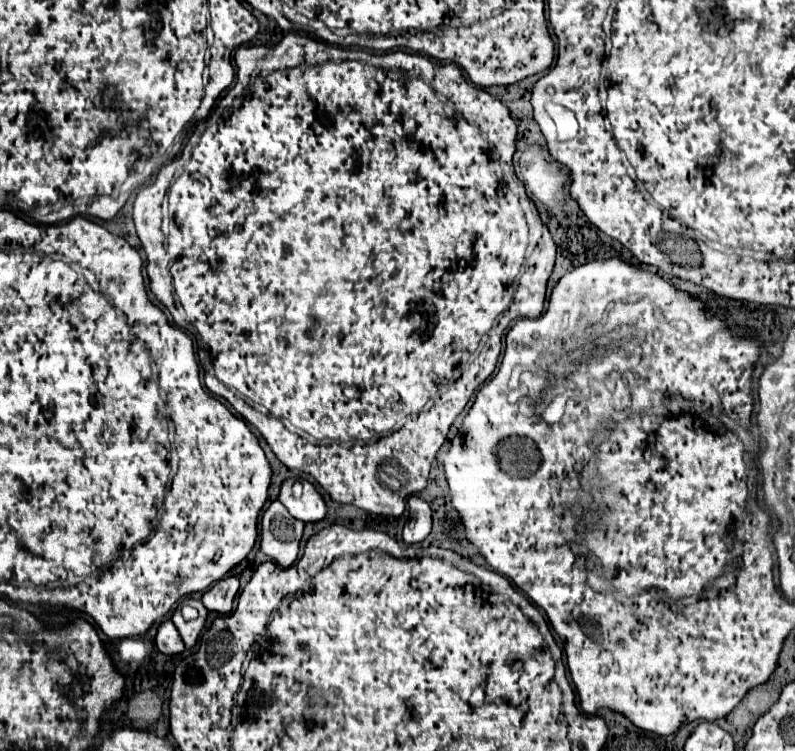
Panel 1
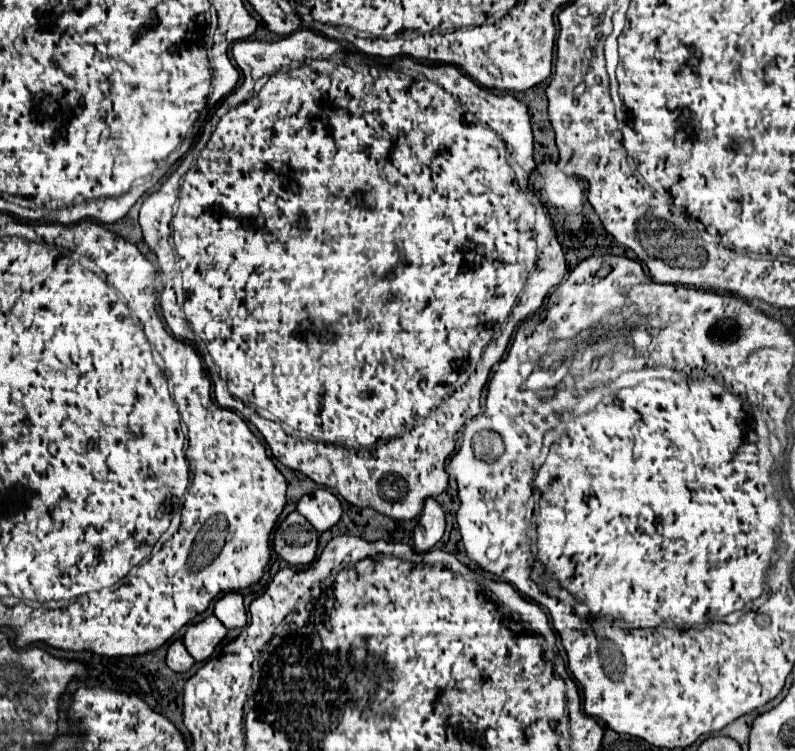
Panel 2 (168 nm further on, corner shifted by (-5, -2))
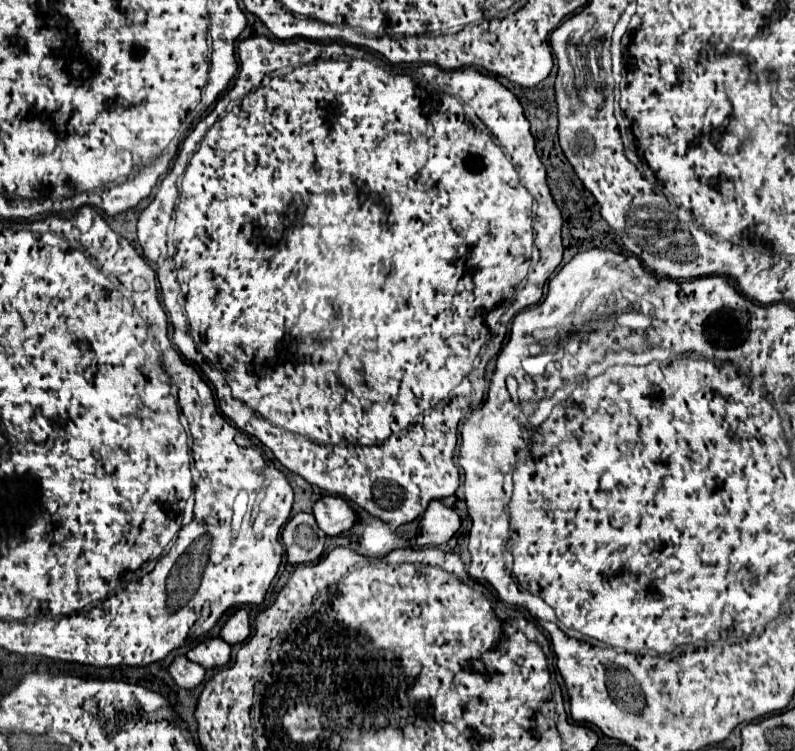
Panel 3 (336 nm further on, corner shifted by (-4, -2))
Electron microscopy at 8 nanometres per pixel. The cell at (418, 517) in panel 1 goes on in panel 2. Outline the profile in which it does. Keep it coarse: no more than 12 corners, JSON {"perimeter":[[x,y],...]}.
{"perimeter":[[433,498],[415,526],[417,552],[429,552],[445,534],[445,512]]}

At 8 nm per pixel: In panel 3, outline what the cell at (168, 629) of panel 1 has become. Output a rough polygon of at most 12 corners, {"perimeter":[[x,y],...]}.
{"perimeter":[[176,656],[168,668],[174,682],[194,688],[206,670],[186,656]]}

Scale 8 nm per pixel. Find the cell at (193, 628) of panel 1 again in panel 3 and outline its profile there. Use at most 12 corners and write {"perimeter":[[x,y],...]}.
{"perimeter":[[220,636],[206,638],[188,660],[216,668],[230,660],[230,644]]}

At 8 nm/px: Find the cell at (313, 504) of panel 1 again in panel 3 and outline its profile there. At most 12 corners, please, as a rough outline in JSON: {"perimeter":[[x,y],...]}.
{"perimeter":[[324,496],[312,510],[328,536],[352,528],[354,510],[340,496]]}

